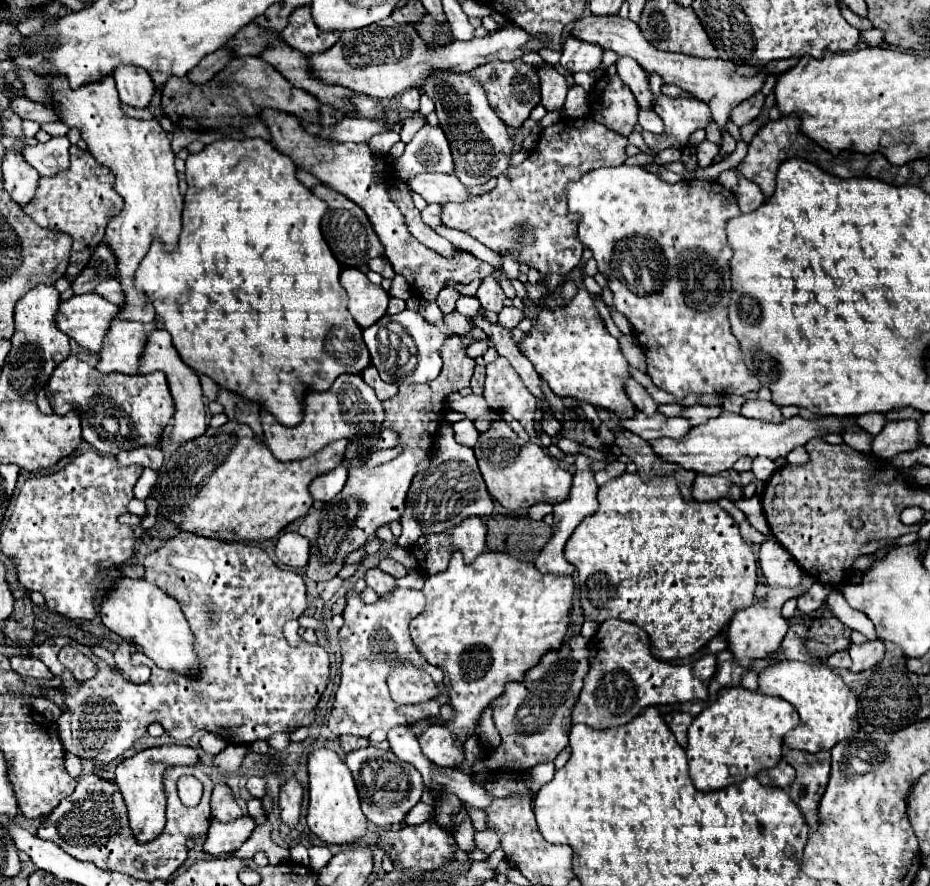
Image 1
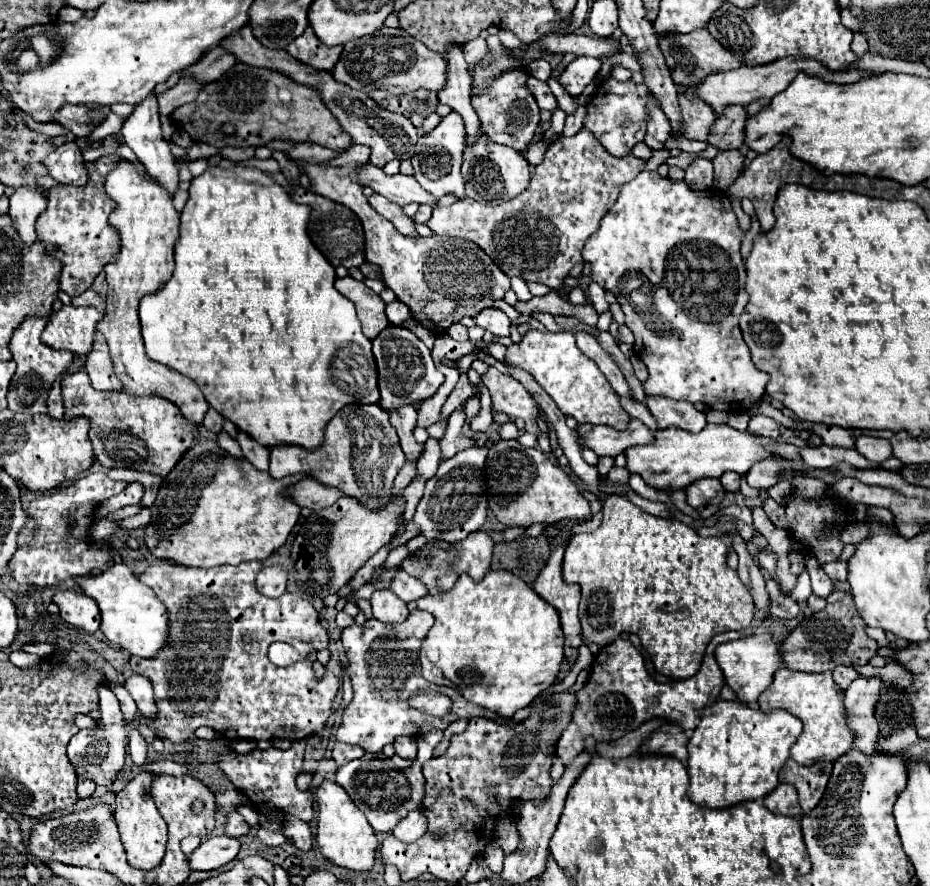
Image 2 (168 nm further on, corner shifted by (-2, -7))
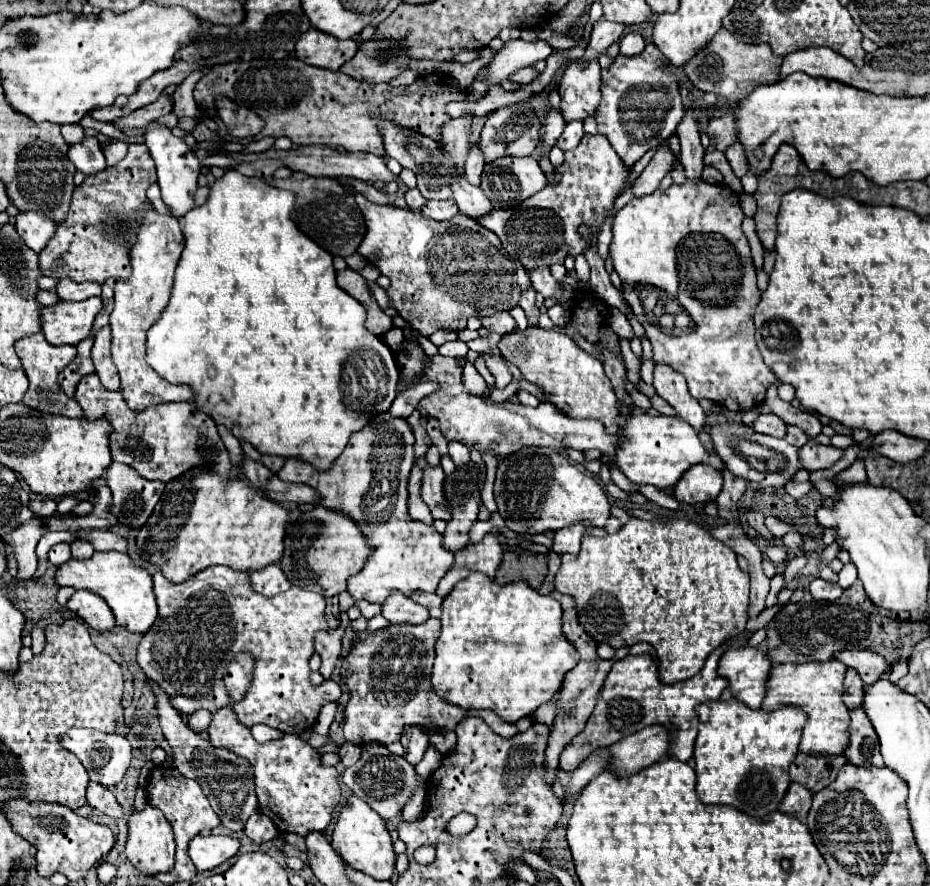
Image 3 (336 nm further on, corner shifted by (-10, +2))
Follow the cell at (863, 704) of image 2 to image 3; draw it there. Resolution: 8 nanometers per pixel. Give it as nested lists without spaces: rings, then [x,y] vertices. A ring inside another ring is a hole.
[[[851,709],[849,725],[849,745],[843,751],[845,759],[855,767],[883,767],[883,757],[879,751],[879,739],[871,727],[863,709]]]

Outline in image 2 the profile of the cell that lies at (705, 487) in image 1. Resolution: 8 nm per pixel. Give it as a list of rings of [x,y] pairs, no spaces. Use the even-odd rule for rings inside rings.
[[[699,480],[685,488],[687,502],[693,508],[699,508],[703,504],[715,504],[719,506],[725,500],[725,488],[719,480]]]

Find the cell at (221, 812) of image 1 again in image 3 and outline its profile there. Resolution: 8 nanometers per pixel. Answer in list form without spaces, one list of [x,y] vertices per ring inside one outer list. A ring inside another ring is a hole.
[[[257,811],[257,813],[253,813],[253,815],[249,817],[249,821],[247,821],[247,825],[245,825],[245,835],[247,835],[253,843],[261,845],[261,843],[265,843],[265,841],[275,839],[277,829],[275,829],[275,825],[271,823],[271,819],[263,817],[263,815]]]

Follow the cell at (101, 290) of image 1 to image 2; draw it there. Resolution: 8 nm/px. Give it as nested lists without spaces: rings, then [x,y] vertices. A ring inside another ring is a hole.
[[[85,290],[83,294],[75,296],[73,298],[73,304],[75,306],[93,306],[93,308],[99,308],[99,310],[105,310],[105,296],[99,296],[95,290]]]

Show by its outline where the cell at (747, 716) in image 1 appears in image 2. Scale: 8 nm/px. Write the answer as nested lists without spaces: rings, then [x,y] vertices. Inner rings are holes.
[[[717,700],[711,706],[701,710],[701,722],[689,738],[689,760],[687,770],[691,776],[689,798],[703,808],[727,808],[745,800],[757,800],[767,796],[779,784],[779,770],[789,758],[789,750],[801,734],[801,720],[787,710],[763,712],[751,708],[743,702],[725,702]]]

